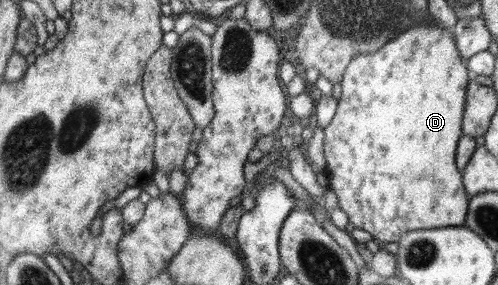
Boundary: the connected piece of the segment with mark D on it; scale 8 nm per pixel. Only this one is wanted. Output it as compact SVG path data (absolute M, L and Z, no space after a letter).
M423 21L405 26L395 36L395 39L388 41L377 51L356 55L348 63L341 80L342 91L337 112L329 126L324 127L325 145L323 150L327 161L325 171L328 176L328 186L337 195L339 207L349 216L349 223L354 228L367 231L375 241L383 245L399 241L399 238L408 231L464 226L468 213L469 197L462 182L462 171L459 171L456 166L456 148L463 134L461 123L463 122L468 81L466 61L460 56L452 32L439 22L434 24Z

